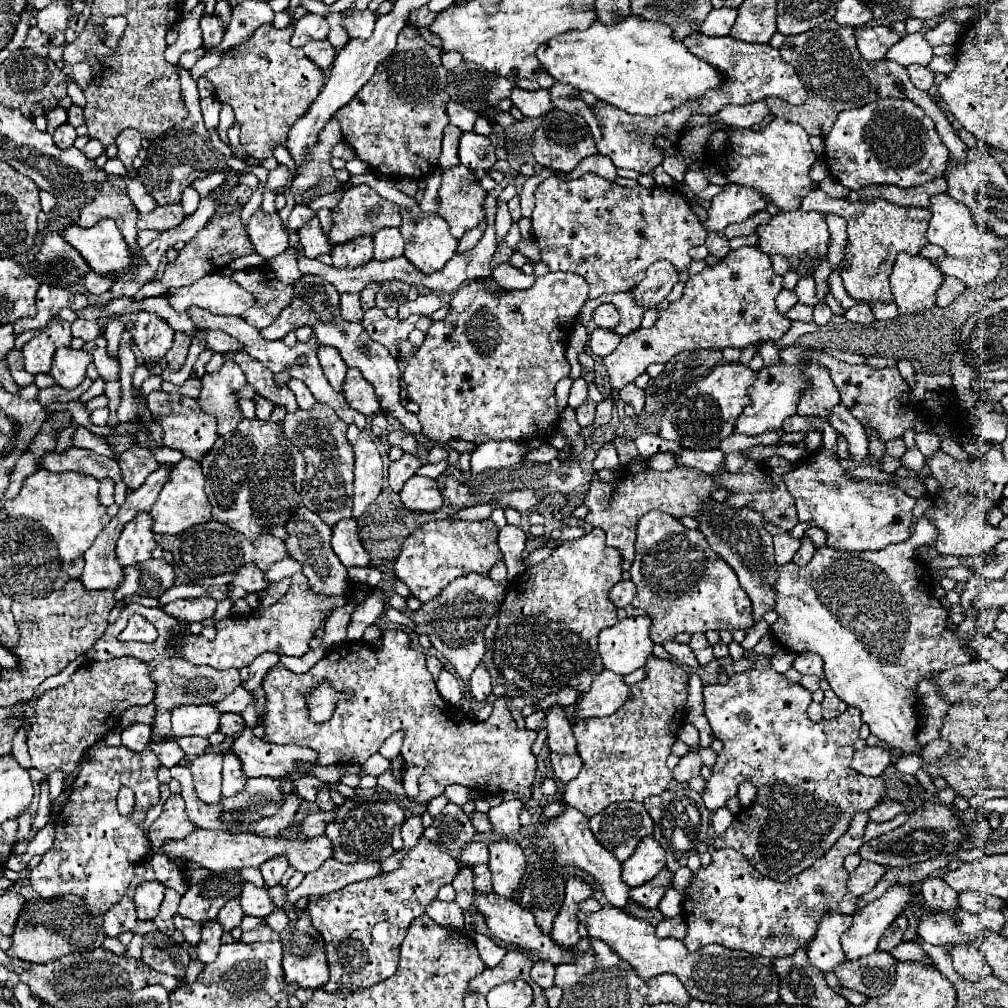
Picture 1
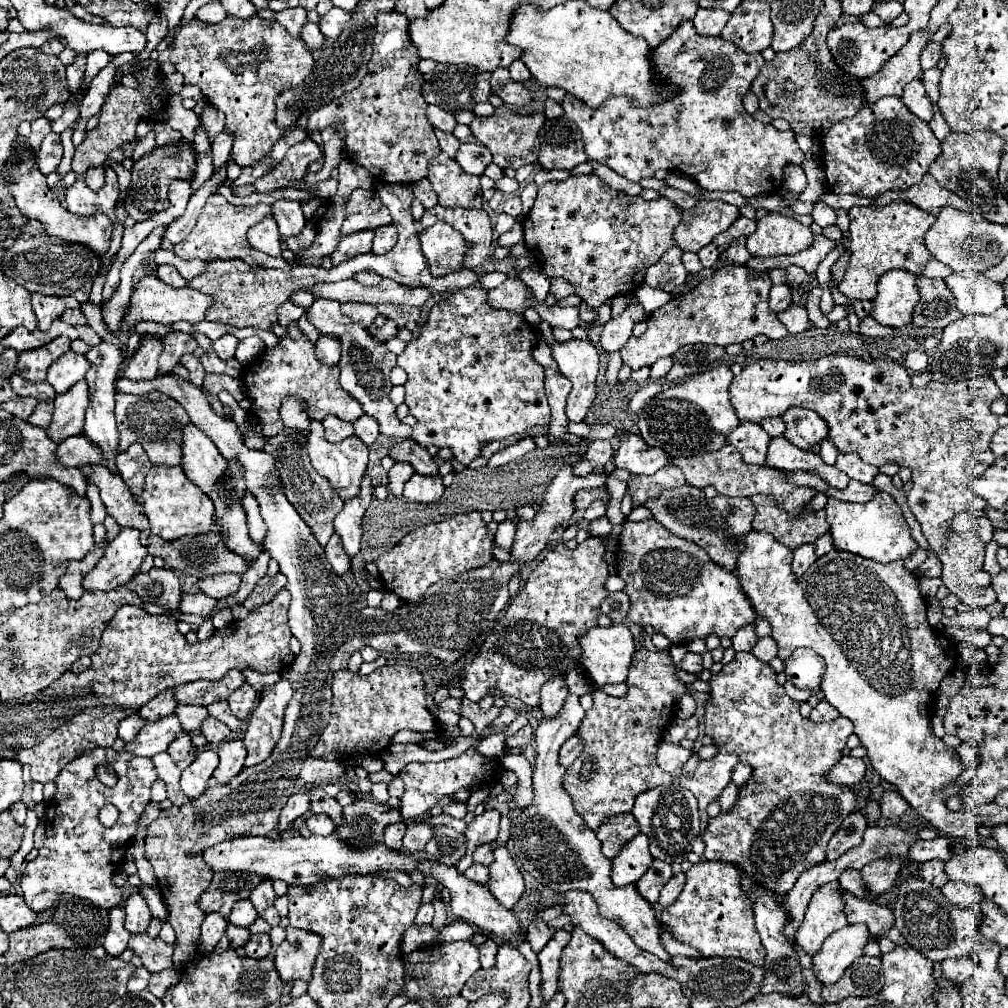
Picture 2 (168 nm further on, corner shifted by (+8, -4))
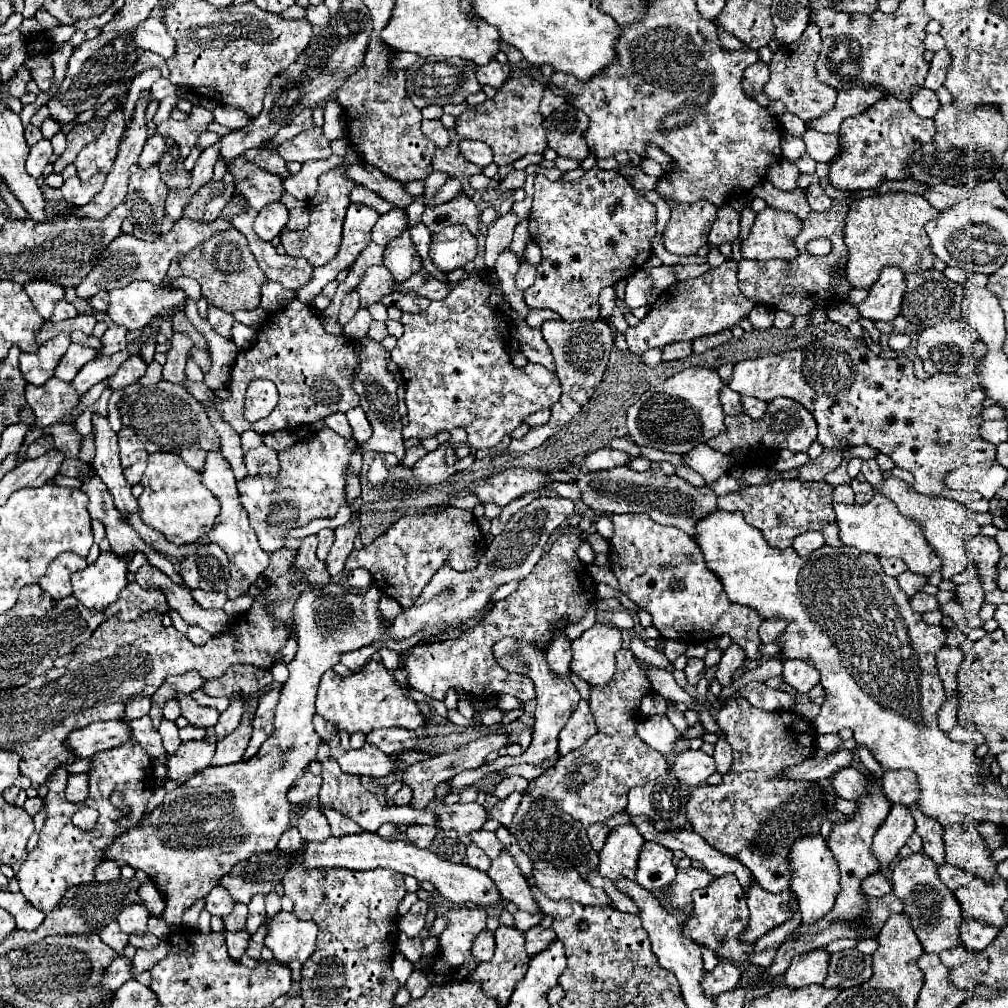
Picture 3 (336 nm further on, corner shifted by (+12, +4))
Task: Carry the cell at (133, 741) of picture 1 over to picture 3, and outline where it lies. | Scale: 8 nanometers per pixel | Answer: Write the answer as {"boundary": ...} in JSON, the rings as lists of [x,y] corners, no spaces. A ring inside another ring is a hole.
{"boundary":[[[145,697],[145,699],[133,699],[133,703],[129,703],[129,707],[125,709],[125,715],[127,715],[129,719],[139,719],[139,717],[147,715],[149,709],[151,709],[149,697]]]}

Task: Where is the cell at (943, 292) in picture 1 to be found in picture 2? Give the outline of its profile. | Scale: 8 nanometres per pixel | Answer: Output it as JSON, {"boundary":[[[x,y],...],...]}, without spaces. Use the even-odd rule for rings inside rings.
{"boundary":[[[917,277],[917,289],[921,299],[913,313],[915,327],[945,329],[949,323],[961,319],[961,313],[955,307],[953,293],[943,279]]]}

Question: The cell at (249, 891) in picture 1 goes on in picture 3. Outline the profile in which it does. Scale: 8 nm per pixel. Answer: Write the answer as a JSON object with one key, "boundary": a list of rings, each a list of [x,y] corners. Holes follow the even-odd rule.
{"boundary":[[[235,903],[233,913],[225,915],[225,929],[227,931],[237,931],[237,929],[245,929],[245,919],[247,919],[247,905],[245,903]]]}

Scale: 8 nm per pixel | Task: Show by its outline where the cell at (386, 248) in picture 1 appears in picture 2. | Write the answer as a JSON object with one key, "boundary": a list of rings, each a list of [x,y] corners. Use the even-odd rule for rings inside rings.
{"boundary":[[[393,225],[375,229],[373,253],[387,253],[387,251],[391,251],[395,247],[395,243],[397,243],[397,229]]]}

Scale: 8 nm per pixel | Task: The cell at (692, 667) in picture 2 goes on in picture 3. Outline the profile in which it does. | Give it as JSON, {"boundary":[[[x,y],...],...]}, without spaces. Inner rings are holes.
{"boundary":[[[689,659],[689,661],[687,661],[685,675],[687,675],[689,685],[697,685],[697,683],[699,683],[699,679],[701,679],[701,671],[703,671],[703,669],[705,669],[703,659]]]}

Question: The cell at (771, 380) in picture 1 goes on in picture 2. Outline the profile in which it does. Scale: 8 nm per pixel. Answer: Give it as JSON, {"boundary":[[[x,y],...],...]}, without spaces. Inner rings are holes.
{"boundary":[[[827,355],[815,361],[755,361],[747,365],[739,375],[733,377],[729,385],[733,407],[741,421],[761,423],[765,417],[779,417],[789,407],[799,405],[819,413],[827,427],[829,439],[841,453],[859,453],[869,465],[881,467],[887,463],[897,463],[909,467],[912,473],[913,488],[909,491],[907,505],[921,523],[923,535],[927,537],[931,549],[941,553],[945,539],[949,537],[949,521],[961,511],[973,511],[977,505],[987,505],[979,499],[969,483],[993,465],[995,455],[989,449],[993,433],[999,429],[997,415],[991,413],[989,405],[1001,395],[999,387],[991,375],[977,375],[969,381],[957,383],[937,383],[931,381],[927,387],[917,389],[911,385],[909,371],[895,361],[871,361],[865,363],[853,355]]]}

